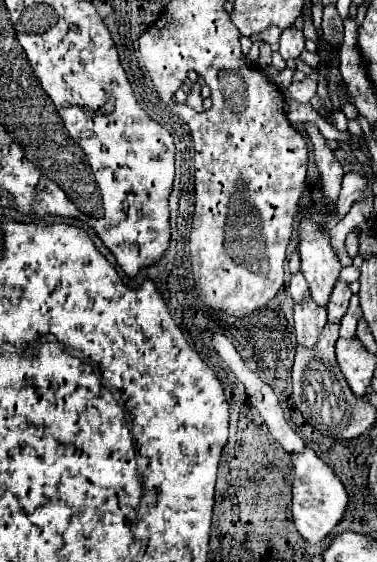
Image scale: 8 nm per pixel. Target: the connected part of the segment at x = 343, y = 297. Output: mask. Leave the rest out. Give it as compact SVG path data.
M336 282L334 292L330 296L330 302L326 306L326 310L328 310L328 324L334 324L334 322L342 320L344 312L348 310L350 296L352 296L352 292L350 292L348 284L346 282Z

